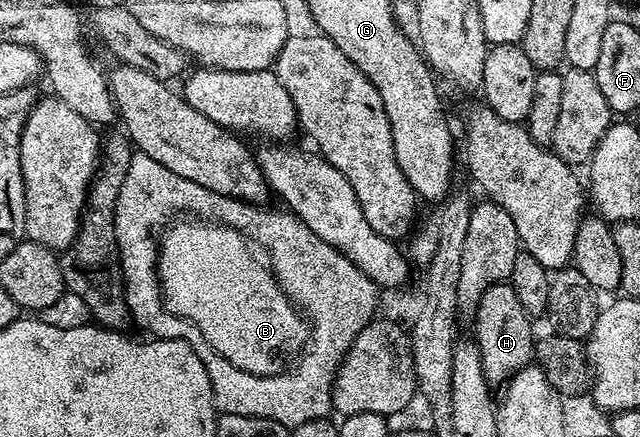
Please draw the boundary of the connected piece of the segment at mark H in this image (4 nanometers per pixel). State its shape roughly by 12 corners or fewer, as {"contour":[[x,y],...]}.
{"contour":[[509,283],[472,309],[471,336],[490,385],[535,356],[531,317]]}

